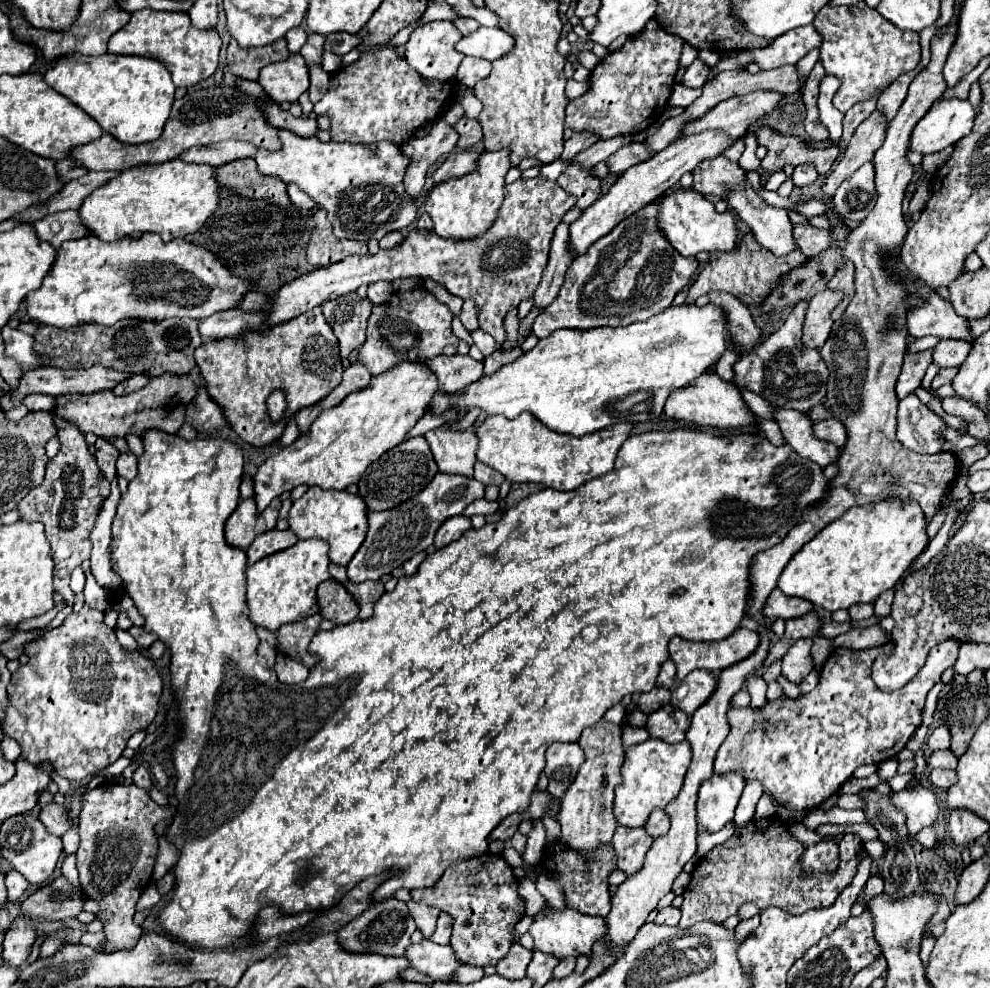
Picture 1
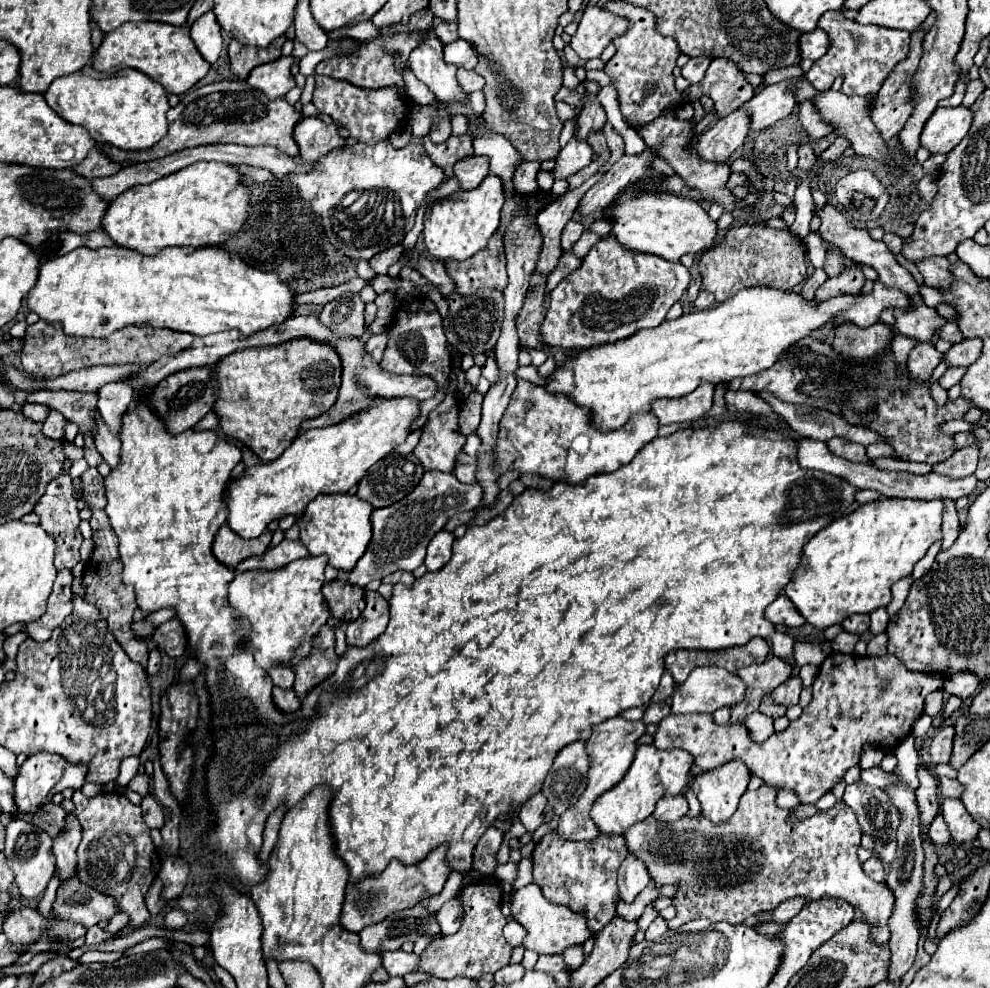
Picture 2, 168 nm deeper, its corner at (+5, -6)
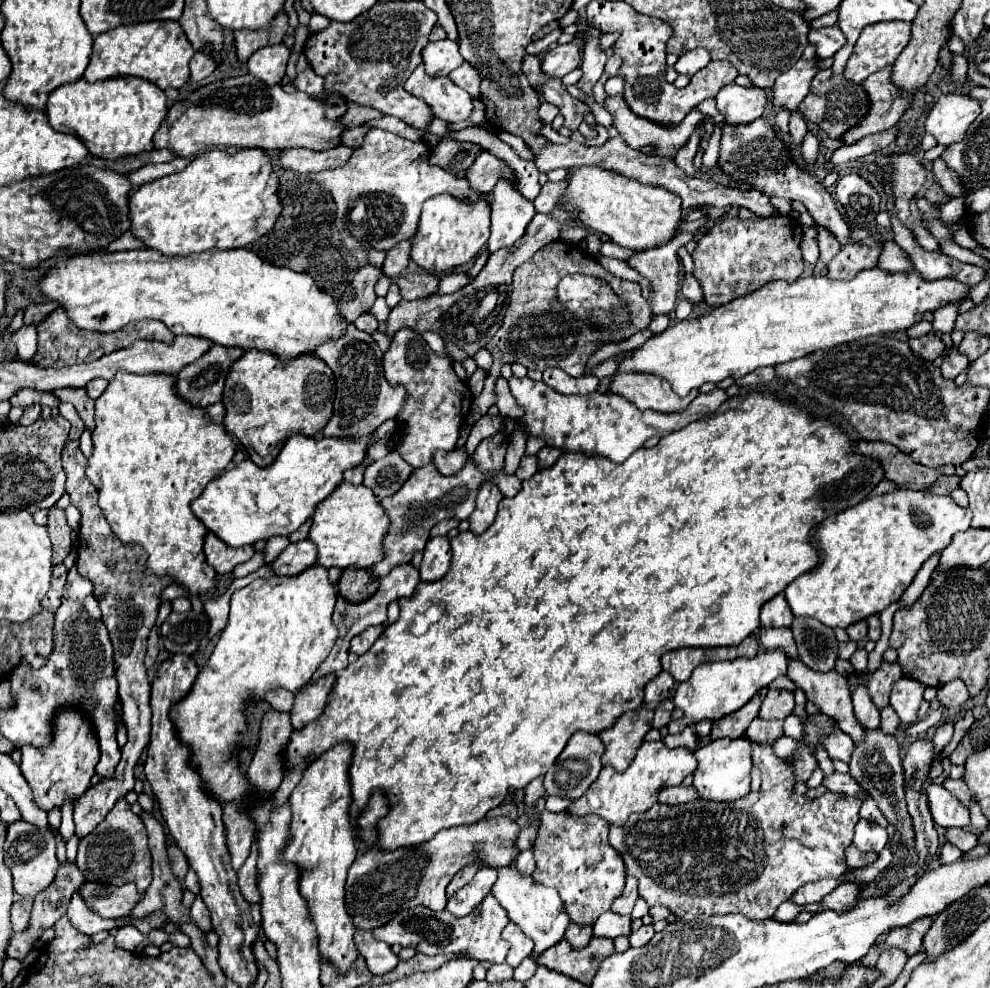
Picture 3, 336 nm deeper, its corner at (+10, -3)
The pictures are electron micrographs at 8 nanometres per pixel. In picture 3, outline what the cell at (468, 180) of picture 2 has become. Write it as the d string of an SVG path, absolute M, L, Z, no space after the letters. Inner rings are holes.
M486 150L480 152L480 156L468 168L468 174L466 174L474 192L492 192L492 188L500 176L506 176L506 178L516 182L514 172L506 166L506 162L496 158L494 154L490 154Z

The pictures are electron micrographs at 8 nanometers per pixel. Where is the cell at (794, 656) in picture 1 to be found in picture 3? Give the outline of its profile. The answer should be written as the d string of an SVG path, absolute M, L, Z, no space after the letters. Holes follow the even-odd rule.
M768 690L762 706L760 718L784 720L794 710L794 692L790 690Z

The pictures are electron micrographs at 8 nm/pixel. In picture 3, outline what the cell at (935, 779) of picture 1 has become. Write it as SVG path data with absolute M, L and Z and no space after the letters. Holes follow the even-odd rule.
M946 778L944 780L944 784L942 784L944 788L948 788L964 806L968 806L970 804L970 800L972 800L972 796L970 796L970 790L968 790L968 786L962 782L962 780L952 780L952 778Z

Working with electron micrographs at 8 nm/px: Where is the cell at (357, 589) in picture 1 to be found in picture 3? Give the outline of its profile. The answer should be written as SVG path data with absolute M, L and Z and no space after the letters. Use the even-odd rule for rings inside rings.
M380 624L380 626L368 626L364 632L360 632L358 636L352 638L352 642L350 642L350 652L354 652L354 654L364 654L364 652L368 652L370 646L376 642L376 638L382 634L382 630L384 630L382 624Z

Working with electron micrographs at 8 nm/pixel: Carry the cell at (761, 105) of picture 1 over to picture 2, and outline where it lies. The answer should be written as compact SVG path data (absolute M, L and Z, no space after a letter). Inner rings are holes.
M785 79L781 83L765 87L751 101L743 105L751 117L751 131L761 131L773 123L785 119L797 105L795 97L797 79Z

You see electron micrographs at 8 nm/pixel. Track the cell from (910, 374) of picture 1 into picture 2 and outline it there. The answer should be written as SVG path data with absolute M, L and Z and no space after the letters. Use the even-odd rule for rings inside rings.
M923 341L923 343L917 343L911 353L909 353L909 359L907 359L907 365L909 365L909 373L913 379L917 381L925 381L931 377L933 369L943 361L943 355L935 349L933 343L929 341Z

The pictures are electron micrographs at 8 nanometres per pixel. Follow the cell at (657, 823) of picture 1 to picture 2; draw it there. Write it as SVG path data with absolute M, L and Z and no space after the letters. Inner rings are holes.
M667 795L657 803L657 809L653 815L657 817L657 821L671 823L671 821L677 821L679 817L687 815L687 811L689 811L689 803L683 795Z

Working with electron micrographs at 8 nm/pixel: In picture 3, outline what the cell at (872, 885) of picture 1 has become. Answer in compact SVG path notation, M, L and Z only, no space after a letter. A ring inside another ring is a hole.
M850 846L848 848L848 854L846 854L846 858L848 858L848 866L852 866L852 868L864 868L864 866L868 866L868 864L872 864L872 862L876 862L876 854L874 852L860 852L860 850L856 850L854 846Z

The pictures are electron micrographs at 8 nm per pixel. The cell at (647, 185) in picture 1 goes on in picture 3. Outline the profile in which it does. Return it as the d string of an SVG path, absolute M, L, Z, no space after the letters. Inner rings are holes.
M738 84L724 86L716 96L716 108L724 116L722 124L742 126L762 116L768 102L768 92L760 88L742 88Z

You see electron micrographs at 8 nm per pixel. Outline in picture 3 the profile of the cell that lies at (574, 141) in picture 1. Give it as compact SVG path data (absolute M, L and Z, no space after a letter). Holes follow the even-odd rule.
M586 26L586 34L588 34L588 40L586 40L586 46L584 46L584 52L582 52L582 66L580 66L580 70L582 70L584 74L582 74L582 78L576 82L576 86L578 86L586 96L592 96L592 88L594 88L594 84L600 80L608 56L598 48L600 30L596 30L596 28L592 28L592 26Z

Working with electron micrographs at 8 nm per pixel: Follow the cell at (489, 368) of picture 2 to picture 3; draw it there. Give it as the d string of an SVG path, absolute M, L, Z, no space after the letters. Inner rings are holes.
M504 378L496 380L496 406L498 406L502 416L520 418L520 414L522 414L522 410L518 408L514 396L508 390L508 380L504 380Z

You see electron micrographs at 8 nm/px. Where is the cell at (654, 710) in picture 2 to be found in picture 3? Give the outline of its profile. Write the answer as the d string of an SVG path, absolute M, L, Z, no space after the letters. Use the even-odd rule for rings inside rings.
M664 700L664 702L660 702L660 704L656 706L656 710L654 710L652 728L662 728L662 726L666 726L666 724L670 722L670 714L672 714L672 710L674 710L672 700Z

